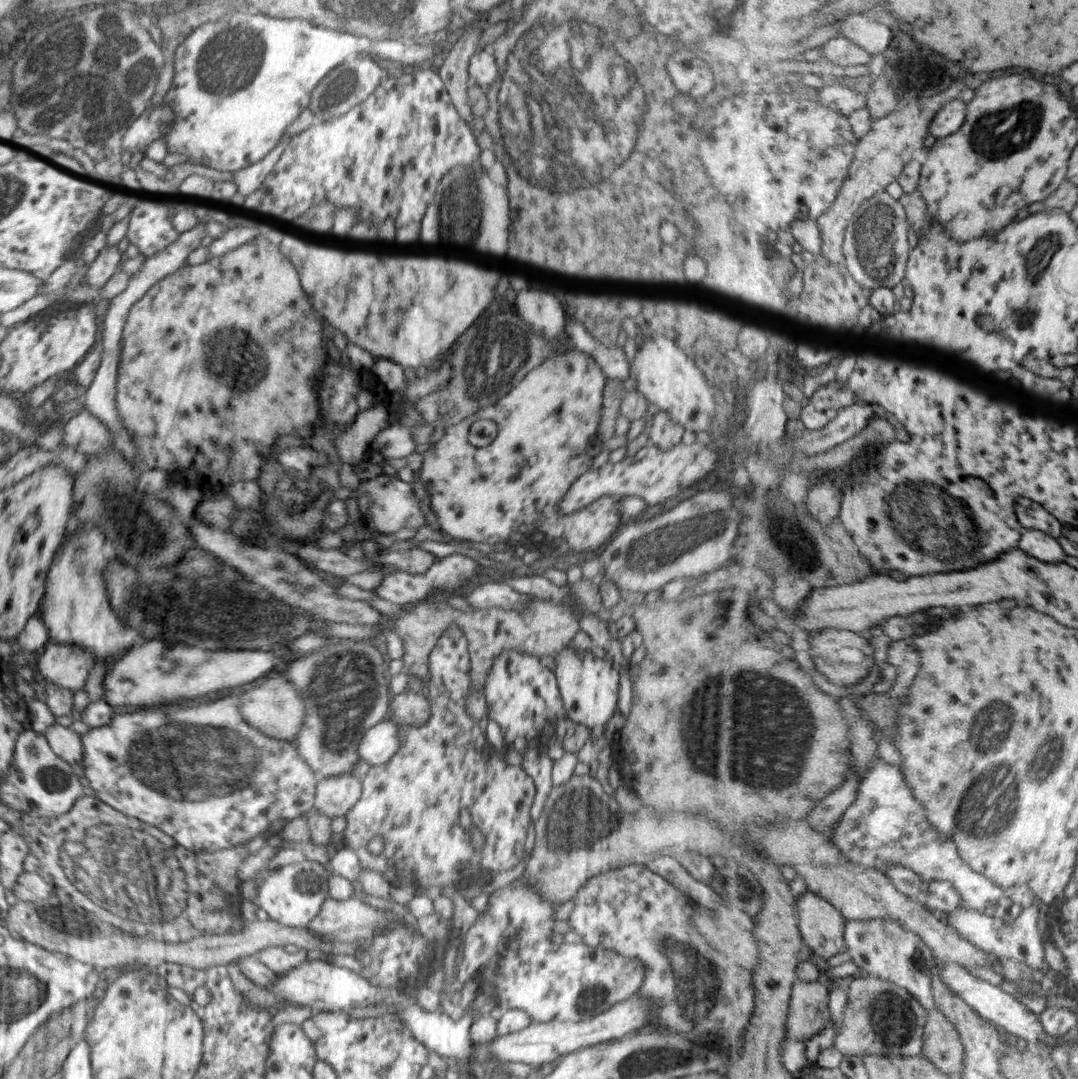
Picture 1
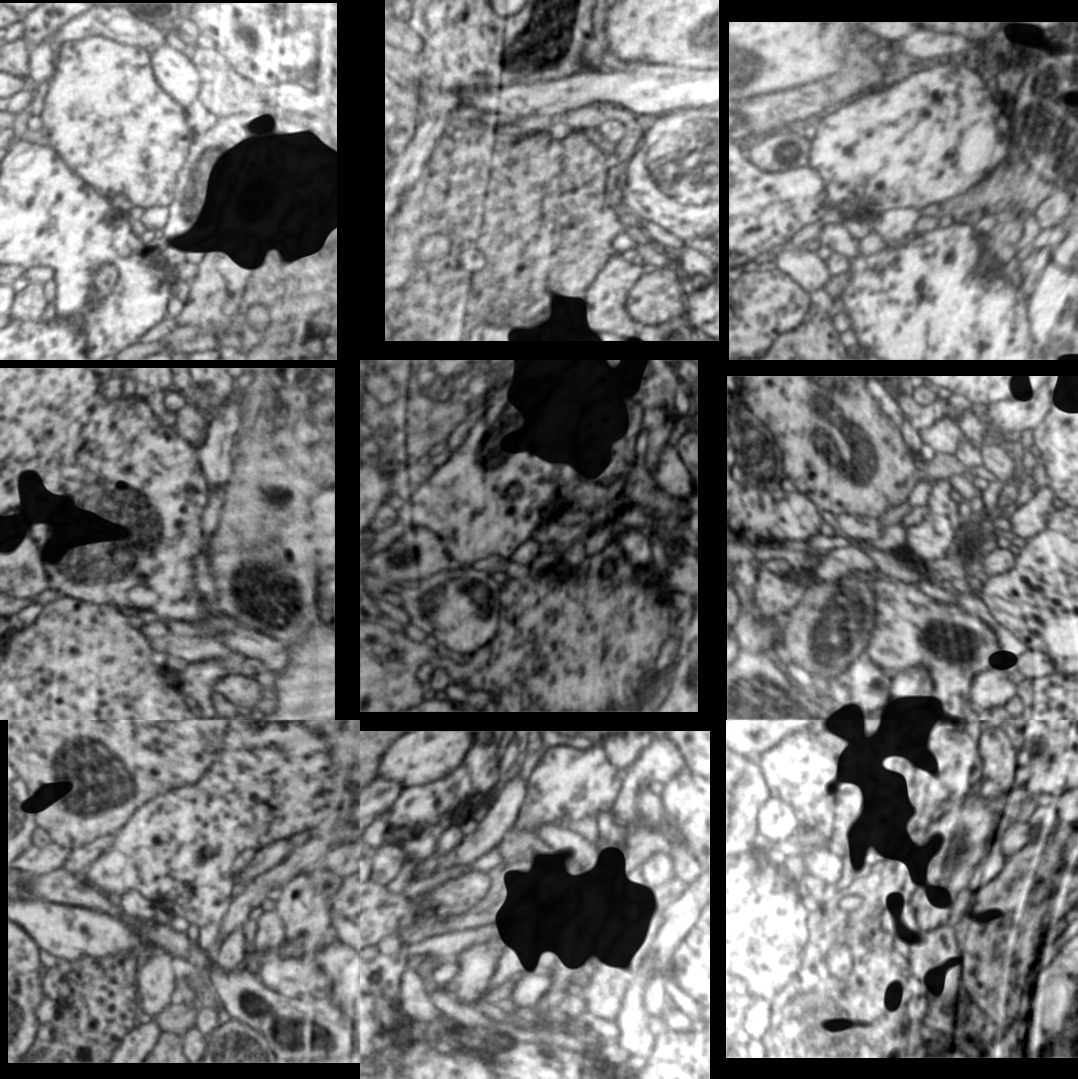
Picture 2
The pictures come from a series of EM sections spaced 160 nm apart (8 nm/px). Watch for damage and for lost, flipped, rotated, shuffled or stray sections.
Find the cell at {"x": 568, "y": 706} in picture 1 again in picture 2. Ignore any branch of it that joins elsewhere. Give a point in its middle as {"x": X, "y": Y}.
{"x": 435, "y": 751}

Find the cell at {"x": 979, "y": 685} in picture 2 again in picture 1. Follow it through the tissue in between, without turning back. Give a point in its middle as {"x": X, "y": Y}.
{"x": 66, "y": 668}

